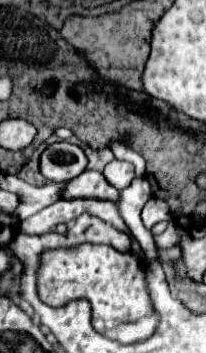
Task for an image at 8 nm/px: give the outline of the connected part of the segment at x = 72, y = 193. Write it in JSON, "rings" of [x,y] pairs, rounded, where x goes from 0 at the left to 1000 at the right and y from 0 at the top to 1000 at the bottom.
{"rings":[[[413,482],[393,499],[354,504],[335,521],[306,527],[296,567],[325,561],[490,561],[578,572],[578,538],[558,538],[490,487]]]}

